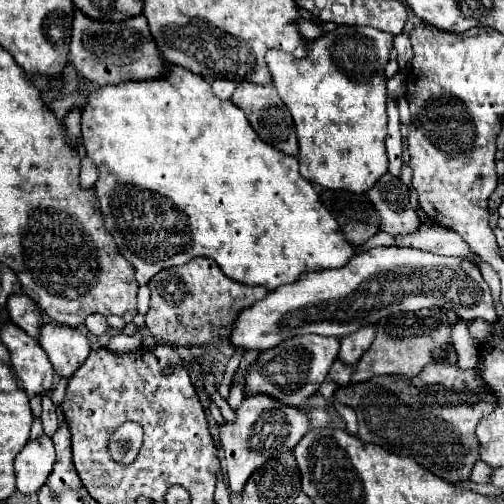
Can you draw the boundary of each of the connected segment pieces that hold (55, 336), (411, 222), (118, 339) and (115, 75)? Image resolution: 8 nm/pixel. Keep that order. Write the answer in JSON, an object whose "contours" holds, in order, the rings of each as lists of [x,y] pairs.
{"contours":[[[[56,322],[42,324],[38,342],[46,350],[54,370],[66,378],[70,378],[90,354],[90,342],[86,336],[76,328]]],[[[386,172],[368,192],[372,206],[378,210],[380,216],[380,230],[398,236],[398,234],[410,234],[418,230],[420,220],[416,212],[410,206],[410,192],[408,186],[402,184],[400,178]]],[[[116,334],[116,336],[112,336],[110,338],[110,342],[108,342],[108,350],[112,350],[112,352],[116,352],[116,354],[124,354],[124,352],[134,352],[134,350],[138,350],[140,348],[140,344],[142,342],[128,342],[130,338],[126,336],[126,334]]],[[[74,10],[70,64],[82,78],[96,82],[98,86],[120,84],[124,80],[152,80],[164,74],[164,62],[160,60],[144,16],[134,16],[122,22],[102,22]]]]}

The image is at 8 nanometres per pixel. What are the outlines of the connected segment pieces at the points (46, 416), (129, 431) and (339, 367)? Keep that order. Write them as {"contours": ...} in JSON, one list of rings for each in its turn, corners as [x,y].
{"contours":[[[[48,396],[42,398],[42,416],[40,418],[42,418],[42,424],[44,424],[44,432],[48,436],[52,436],[56,432],[58,424],[60,424],[60,420],[58,420],[56,408],[54,408],[54,404],[52,404],[52,400]]],[[[124,422],[118,428],[118,432],[114,432],[110,438],[110,454],[116,462],[130,464],[134,462],[140,444],[142,444],[142,426],[134,422]]],[[[334,362],[334,366],[330,368],[330,374],[328,376],[334,382],[338,382],[340,386],[346,386],[350,382],[350,378],[352,378],[352,372],[354,372],[352,366],[344,366],[342,362]]]]}

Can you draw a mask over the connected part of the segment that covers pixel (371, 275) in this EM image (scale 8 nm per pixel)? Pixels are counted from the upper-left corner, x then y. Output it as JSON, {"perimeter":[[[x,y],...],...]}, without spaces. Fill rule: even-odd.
{"perimeter":[[[390,246],[356,254],[342,268],[304,272],[296,282],[276,288],[268,298],[242,310],[230,342],[244,350],[268,350],[300,334],[342,338],[344,334],[376,324],[380,318],[400,310],[412,312],[432,306],[454,310],[464,322],[476,318],[482,318],[488,324],[498,322],[492,292],[476,264],[416,248]]]}

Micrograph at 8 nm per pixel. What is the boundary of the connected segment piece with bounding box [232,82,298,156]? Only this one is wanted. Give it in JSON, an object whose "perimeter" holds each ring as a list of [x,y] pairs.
{"perimeter":[[[240,82],[232,102],[244,110],[246,118],[250,120],[252,128],[256,130],[256,134],[270,146],[274,146],[276,150],[288,154],[288,156],[296,156],[298,154],[298,142],[296,142],[296,130],[294,130],[294,122],[290,112],[282,112],[282,100],[276,94],[276,90],[268,84],[268,86],[258,86],[252,82]]]}

